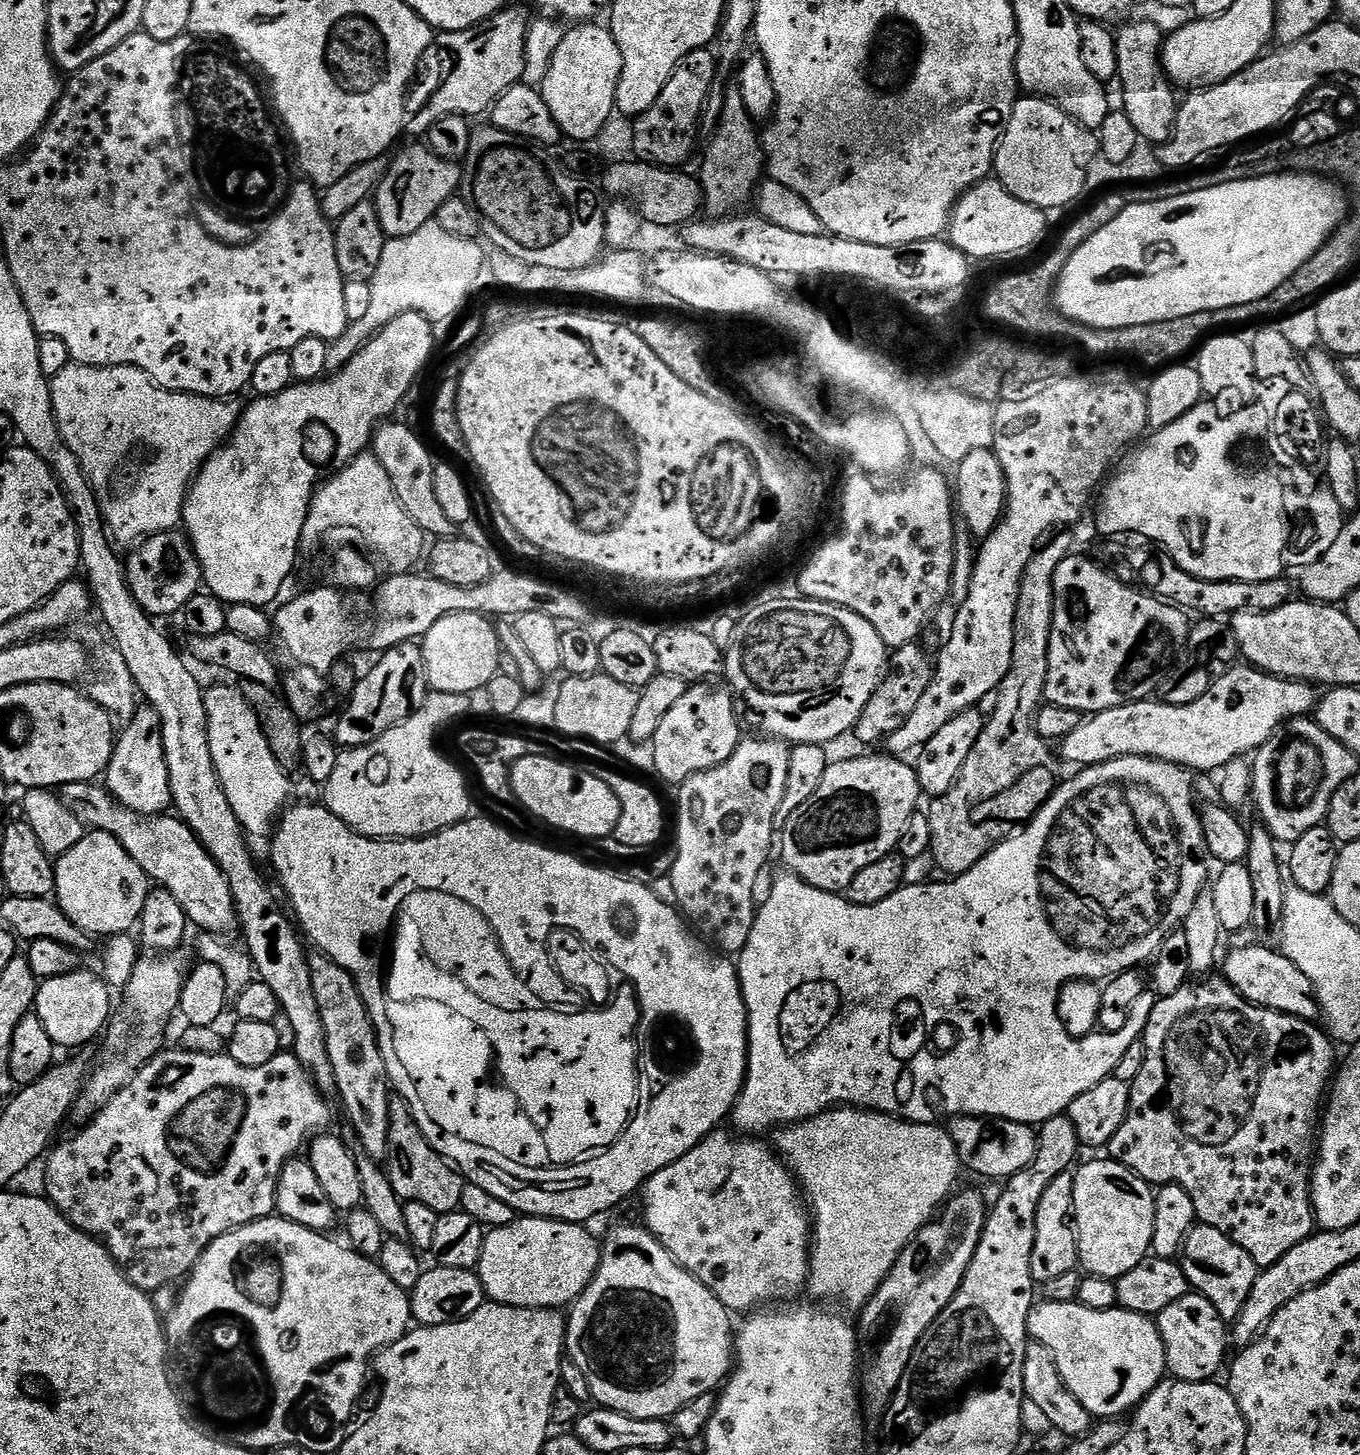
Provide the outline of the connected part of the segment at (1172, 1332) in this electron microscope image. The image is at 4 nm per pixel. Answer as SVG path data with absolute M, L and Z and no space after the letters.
M1189 1294L1178 1298L1178 1302L1170 1302L1170 1306L1166 1306L1166 1310L1155 1317L1155 1322L1166 1350L1167 1371L1175 1379L1209 1382L1220 1367L1225 1367L1224 1355L1230 1349L1230 1328L1218 1314L1218 1310L1210 1306L1206 1297Z

